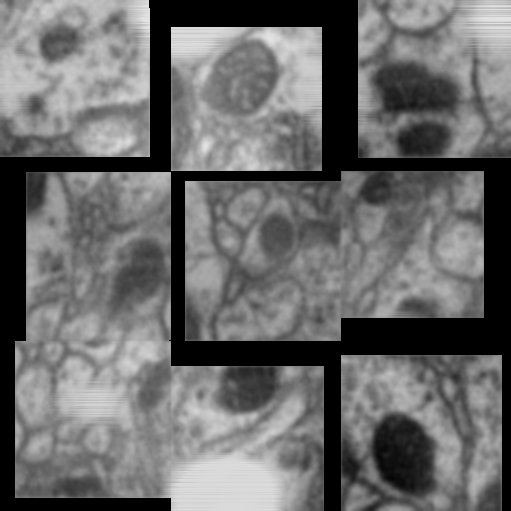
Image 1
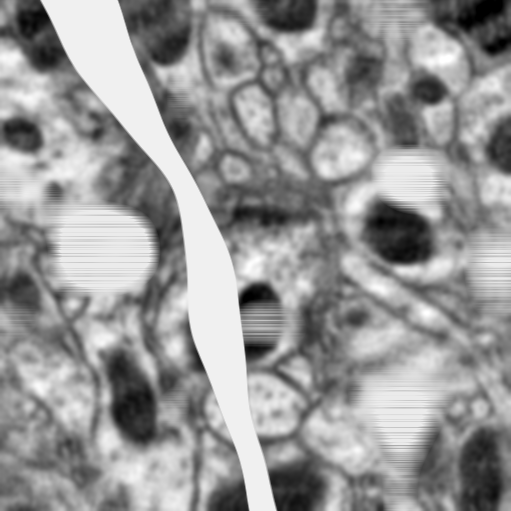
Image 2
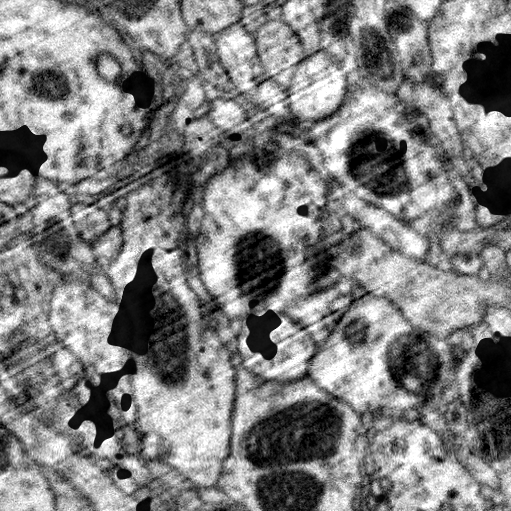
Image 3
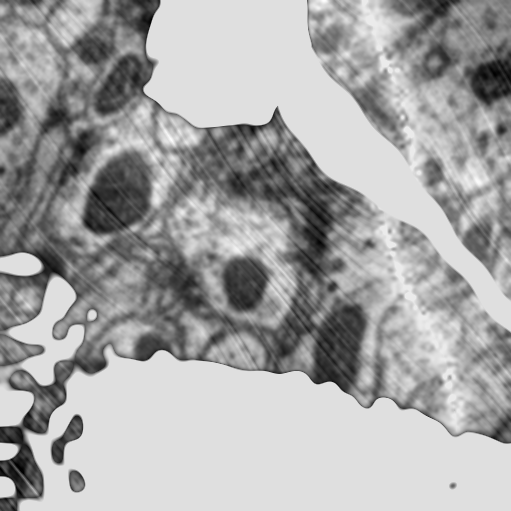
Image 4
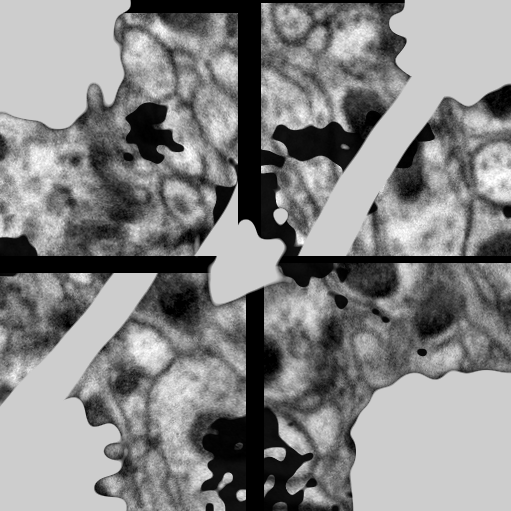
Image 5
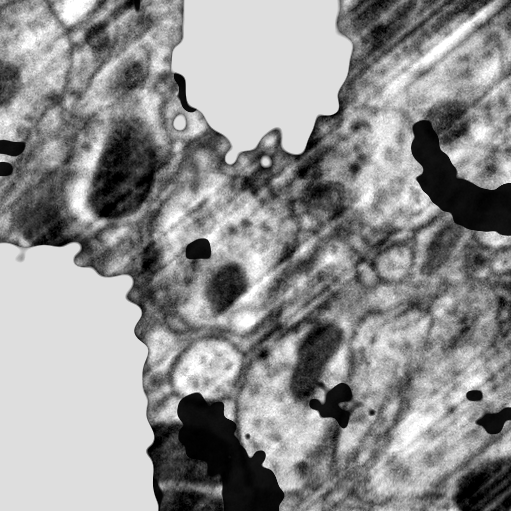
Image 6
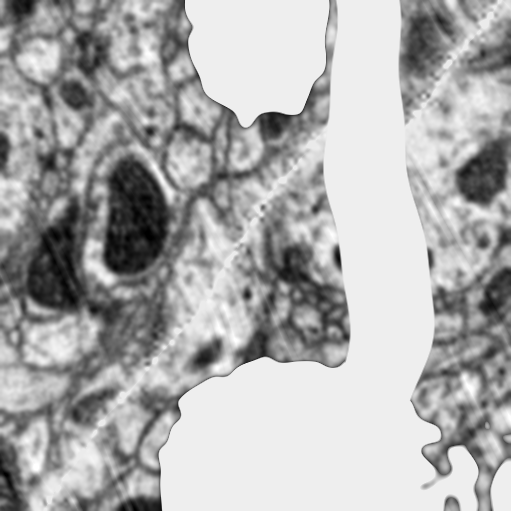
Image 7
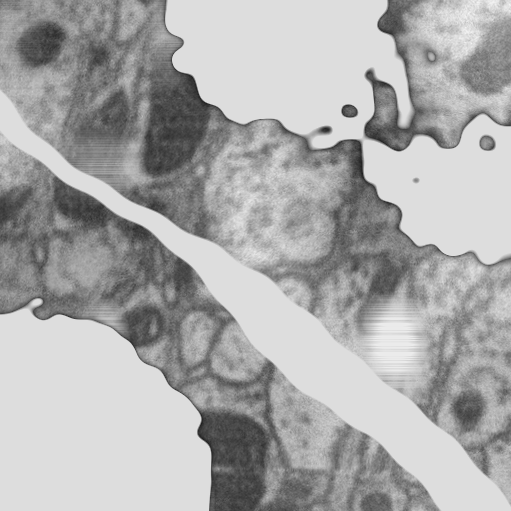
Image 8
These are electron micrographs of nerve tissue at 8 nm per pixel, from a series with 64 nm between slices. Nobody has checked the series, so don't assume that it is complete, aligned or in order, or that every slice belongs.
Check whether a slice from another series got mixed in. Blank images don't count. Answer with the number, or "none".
none

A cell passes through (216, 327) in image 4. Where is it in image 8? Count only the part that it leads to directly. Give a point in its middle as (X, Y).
(196, 333)

